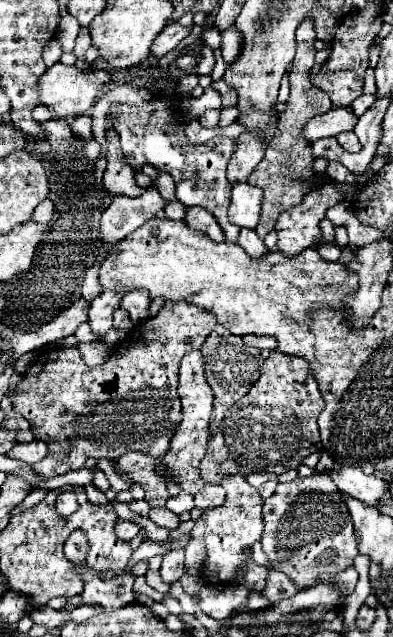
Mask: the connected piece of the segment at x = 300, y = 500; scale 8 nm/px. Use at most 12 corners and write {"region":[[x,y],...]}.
{"region":[[328,475],[264,501],[270,569],[300,591],[358,555]]}

